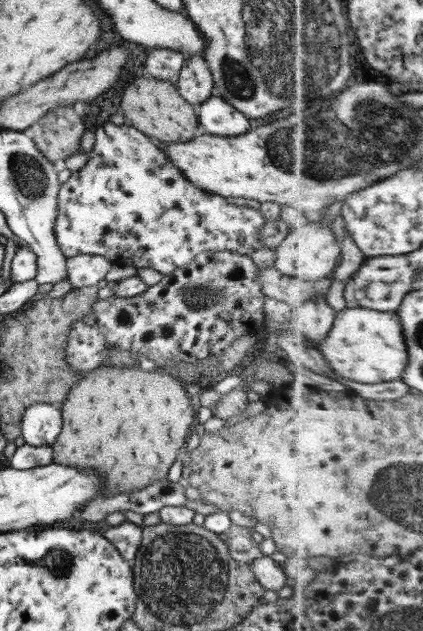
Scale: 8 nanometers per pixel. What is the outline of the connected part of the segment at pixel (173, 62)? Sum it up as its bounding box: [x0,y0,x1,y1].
[143,48,183,85]

